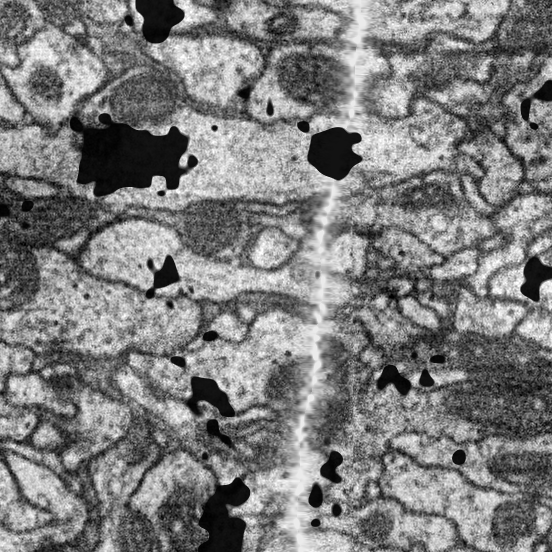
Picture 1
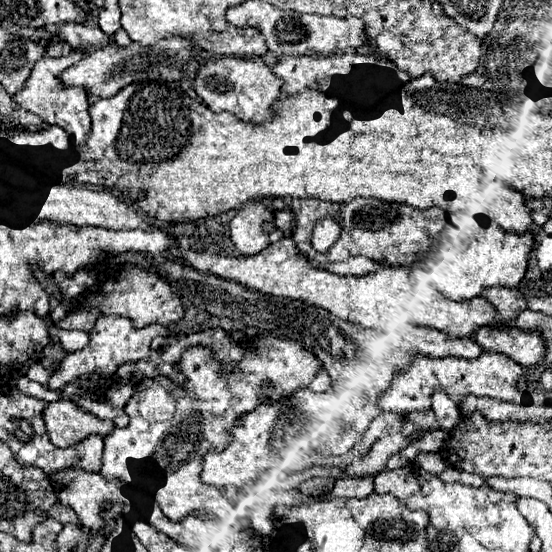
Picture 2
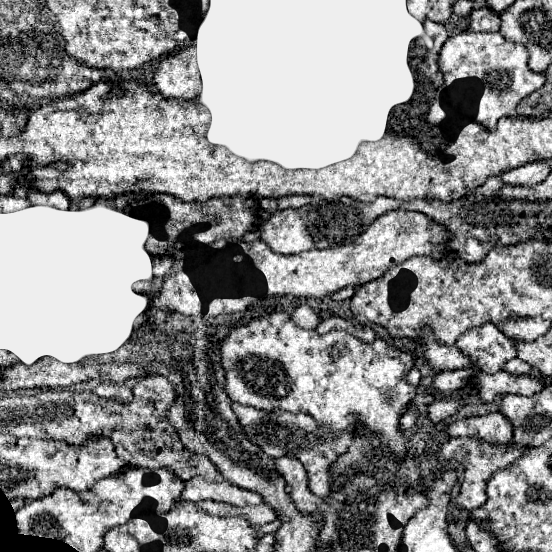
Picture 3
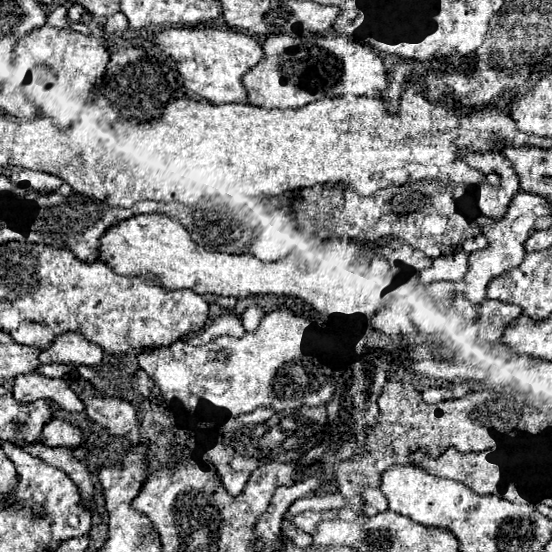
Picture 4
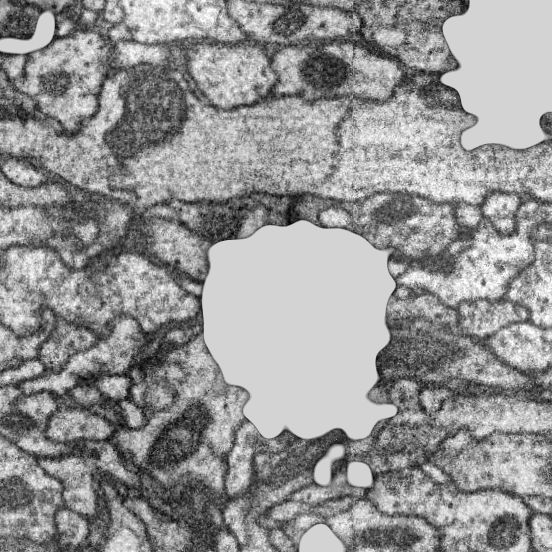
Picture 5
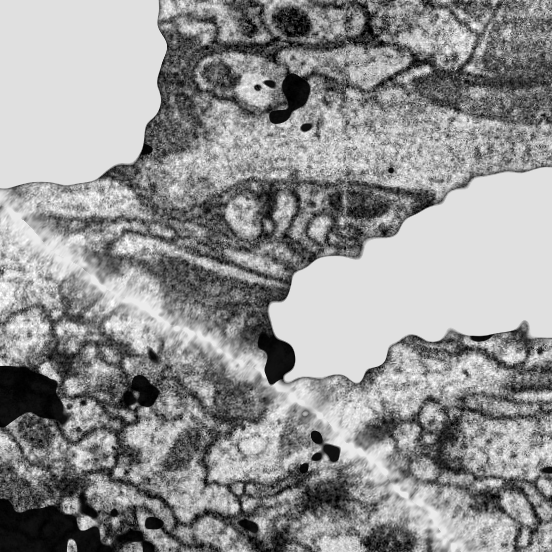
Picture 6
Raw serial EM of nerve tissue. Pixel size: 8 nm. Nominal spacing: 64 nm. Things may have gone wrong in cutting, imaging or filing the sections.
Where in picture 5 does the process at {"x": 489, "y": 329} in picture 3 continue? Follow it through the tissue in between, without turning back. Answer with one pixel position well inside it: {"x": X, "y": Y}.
{"x": 68, "y": 339}

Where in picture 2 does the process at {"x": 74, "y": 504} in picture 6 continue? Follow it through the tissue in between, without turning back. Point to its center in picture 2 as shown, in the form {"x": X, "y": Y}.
{"x": 63, "y": 515}

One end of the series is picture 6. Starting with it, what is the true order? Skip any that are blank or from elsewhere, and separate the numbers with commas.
6, 2, 5, 3, 4, 1

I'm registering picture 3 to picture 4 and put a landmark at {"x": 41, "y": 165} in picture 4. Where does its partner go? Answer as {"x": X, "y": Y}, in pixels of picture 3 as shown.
{"x": 516, "y": 161}

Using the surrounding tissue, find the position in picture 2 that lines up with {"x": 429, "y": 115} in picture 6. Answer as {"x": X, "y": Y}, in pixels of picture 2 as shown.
{"x": 432, "y": 128}

